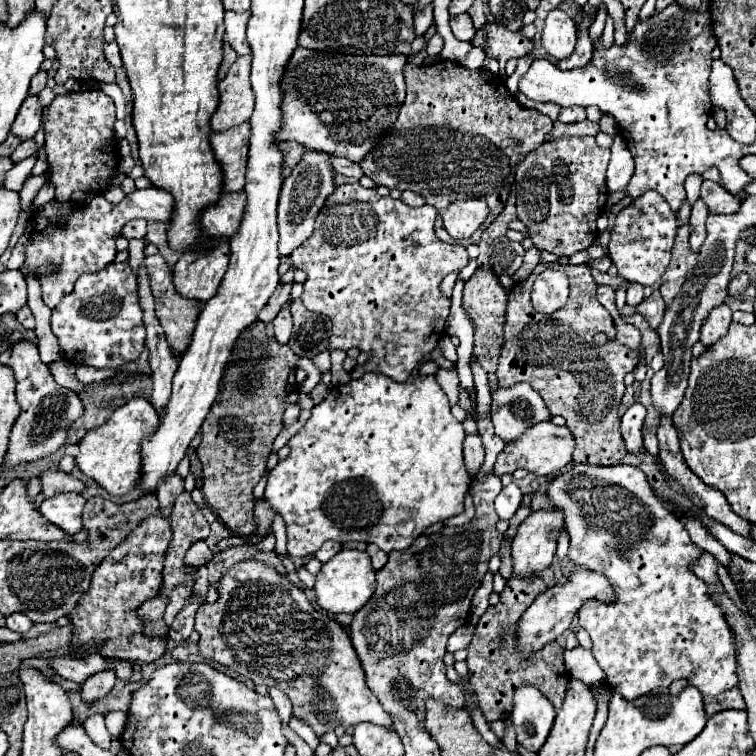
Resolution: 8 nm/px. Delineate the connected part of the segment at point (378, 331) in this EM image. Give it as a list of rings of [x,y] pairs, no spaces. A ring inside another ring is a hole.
[[[342,184],[326,198],[312,236],[292,252],[290,262],[308,274],[302,292],[304,306],[310,312],[326,314],[334,324],[330,348],[360,348],[372,356],[364,366],[356,366],[350,372],[352,378],[362,378],[366,372],[380,372],[396,382],[406,382],[422,356],[432,352],[442,338],[450,298],[442,294],[440,282],[446,274],[462,270],[468,264],[468,254],[464,246],[452,246],[436,238],[436,216],[438,210],[430,204],[410,208],[402,200],[380,196],[376,188]]]

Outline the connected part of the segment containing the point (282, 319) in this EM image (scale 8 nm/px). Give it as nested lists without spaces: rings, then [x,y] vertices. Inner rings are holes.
[[[282,308],[278,312],[278,316],[272,320],[272,324],[274,324],[276,340],[280,340],[280,344],[288,344],[290,332],[292,332],[292,316],[290,316],[290,310],[288,308]]]

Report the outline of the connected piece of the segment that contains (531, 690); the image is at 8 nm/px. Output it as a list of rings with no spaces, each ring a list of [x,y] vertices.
[[[520,686],[514,694],[512,722],[518,734],[518,744],[530,752],[538,752],[554,724],[556,710],[550,700],[534,686]]]

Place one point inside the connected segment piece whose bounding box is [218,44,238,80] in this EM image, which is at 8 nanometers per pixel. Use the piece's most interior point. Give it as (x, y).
(229, 55)

